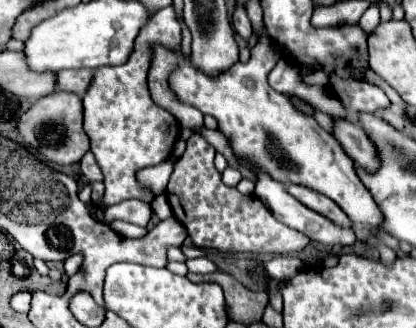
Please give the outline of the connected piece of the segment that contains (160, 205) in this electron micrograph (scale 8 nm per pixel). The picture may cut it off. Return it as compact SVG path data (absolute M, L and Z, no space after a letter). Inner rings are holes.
M166 194L157 195L151 202L151 208L154 214L162 221L173 215Z

